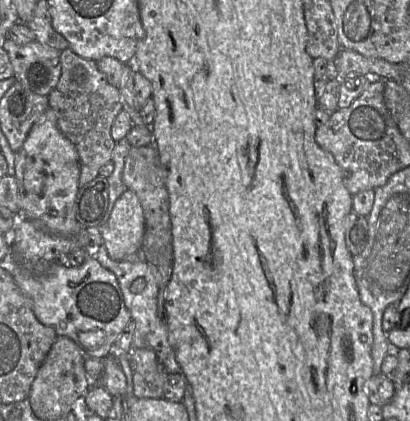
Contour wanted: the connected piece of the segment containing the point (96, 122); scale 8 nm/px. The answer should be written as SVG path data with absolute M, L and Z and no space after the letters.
M69 47L60 52L60 77L48 95L48 105L57 117L57 126L77 149L80 163L79 187L91 182L99 169L111 161L115 140L111 136L114 119L122 110L118 88L111 85L97 67L97 61L77 55Z

